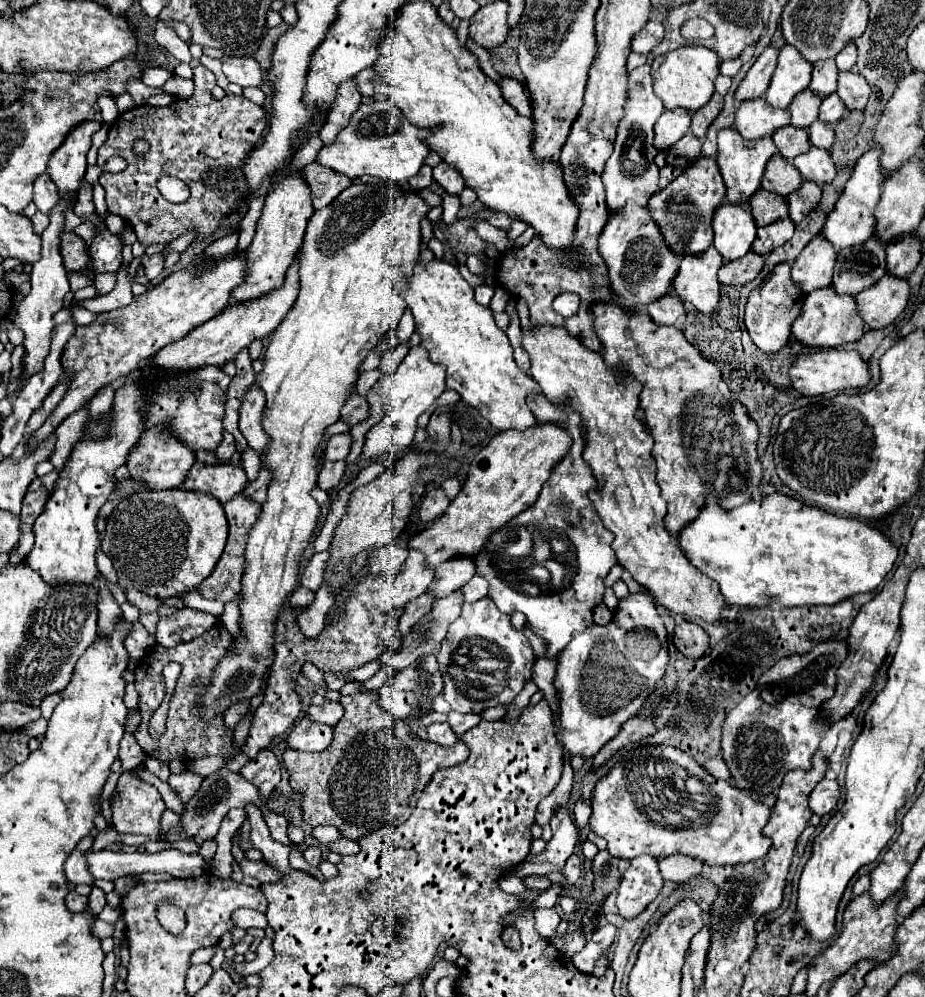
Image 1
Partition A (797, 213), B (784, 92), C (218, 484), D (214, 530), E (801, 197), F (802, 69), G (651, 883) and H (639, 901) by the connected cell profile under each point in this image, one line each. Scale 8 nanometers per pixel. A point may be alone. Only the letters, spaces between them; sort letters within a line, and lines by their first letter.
A E
B F
C
D
G H

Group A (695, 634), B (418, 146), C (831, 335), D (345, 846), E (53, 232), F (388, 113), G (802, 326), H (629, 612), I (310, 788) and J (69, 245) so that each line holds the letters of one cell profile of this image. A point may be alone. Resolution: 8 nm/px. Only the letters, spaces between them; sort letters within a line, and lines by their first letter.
A
B F
C G
D
E
H
I
J

